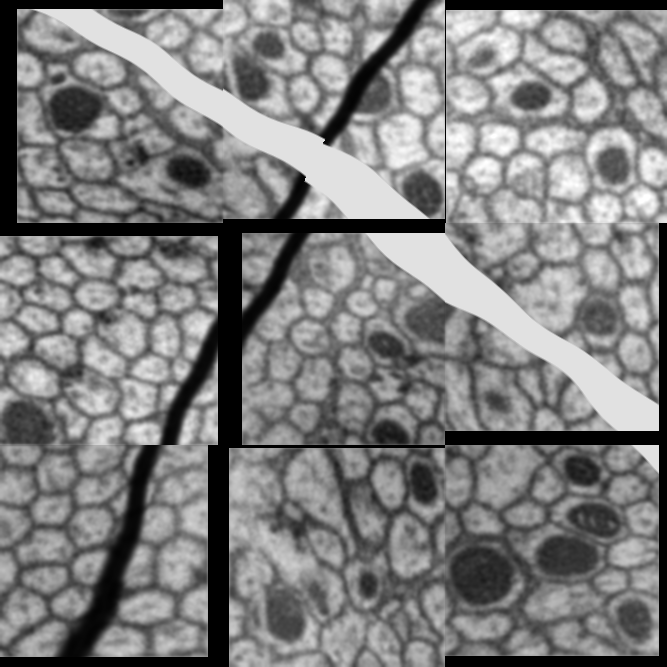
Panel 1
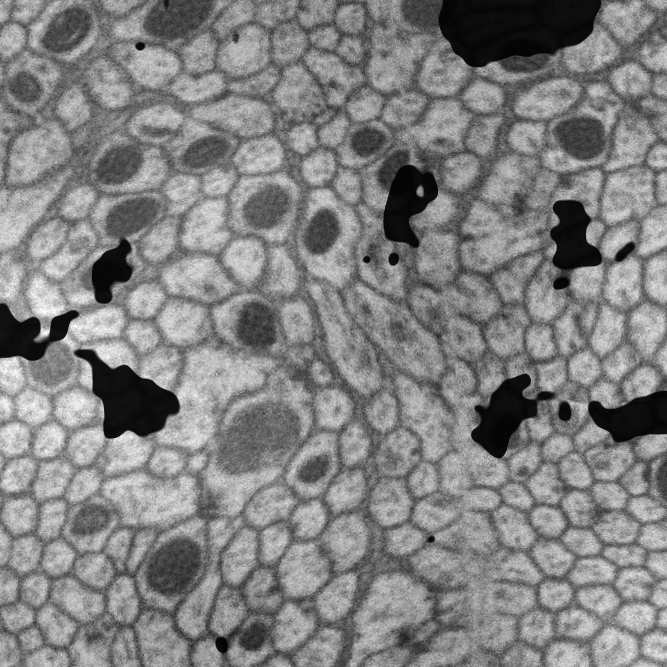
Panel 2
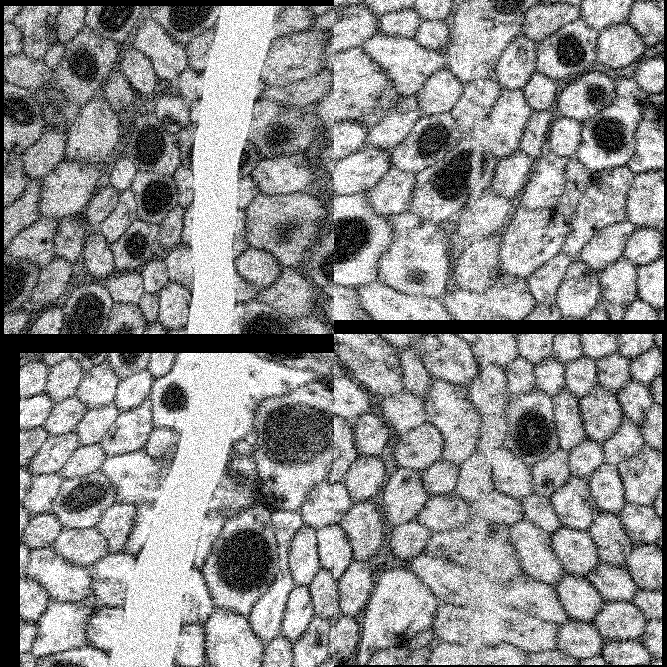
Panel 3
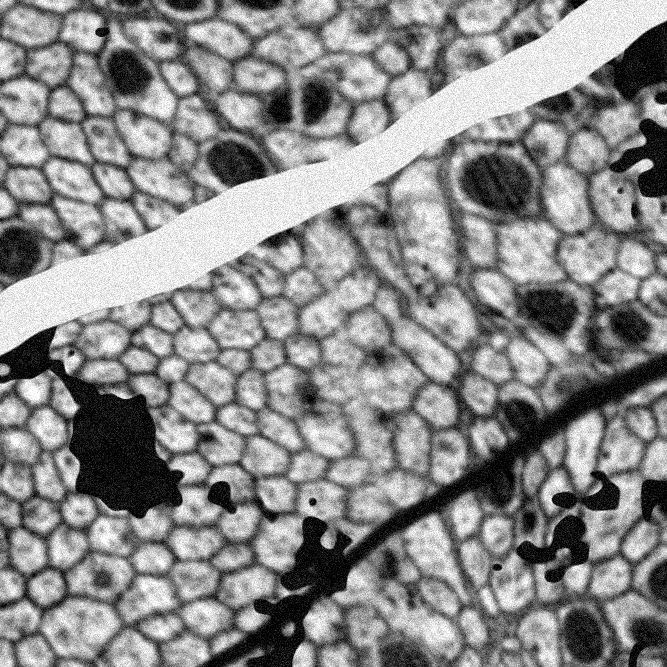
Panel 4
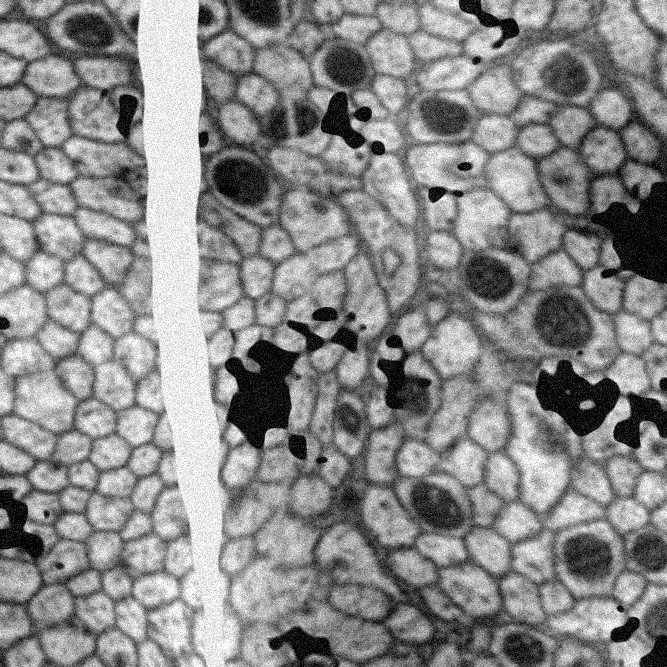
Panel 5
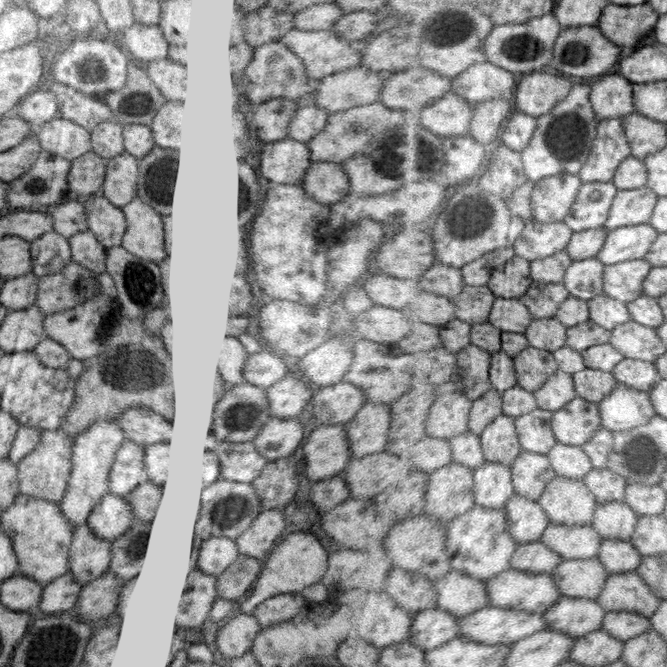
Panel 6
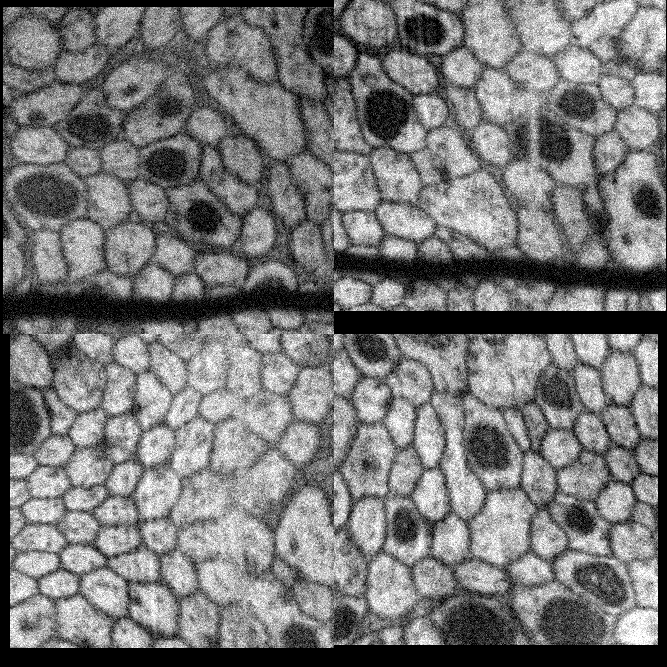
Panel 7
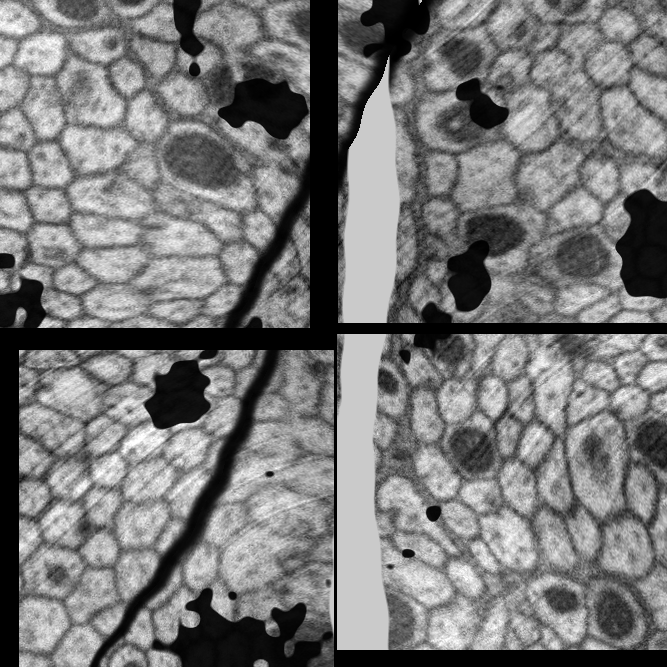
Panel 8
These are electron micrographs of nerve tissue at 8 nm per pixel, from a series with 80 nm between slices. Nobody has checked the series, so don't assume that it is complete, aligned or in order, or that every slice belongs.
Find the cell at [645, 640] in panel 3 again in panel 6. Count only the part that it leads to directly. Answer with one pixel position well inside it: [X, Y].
[583, 579]

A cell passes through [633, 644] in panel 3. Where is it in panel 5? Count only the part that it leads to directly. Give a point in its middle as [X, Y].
[150, 554]

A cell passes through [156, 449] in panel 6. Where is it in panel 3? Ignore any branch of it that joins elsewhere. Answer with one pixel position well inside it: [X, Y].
[327, 543]

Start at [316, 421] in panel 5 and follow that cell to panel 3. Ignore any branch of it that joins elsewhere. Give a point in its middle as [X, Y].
[438, 478]

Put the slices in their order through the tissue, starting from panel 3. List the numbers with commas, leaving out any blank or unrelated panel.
3, 2, 7, 1, 6, 4, 8, 5

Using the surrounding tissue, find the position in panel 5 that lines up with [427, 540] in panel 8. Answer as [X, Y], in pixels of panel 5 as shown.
[371, 593]

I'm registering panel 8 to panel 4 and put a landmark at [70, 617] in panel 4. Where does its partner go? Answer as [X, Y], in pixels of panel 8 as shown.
[29, 618]

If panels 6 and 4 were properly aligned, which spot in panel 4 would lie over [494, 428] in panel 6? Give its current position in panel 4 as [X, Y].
[272, 449]

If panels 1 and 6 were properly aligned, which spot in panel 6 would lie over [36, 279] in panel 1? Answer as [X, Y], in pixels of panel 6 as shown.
[591, 322]

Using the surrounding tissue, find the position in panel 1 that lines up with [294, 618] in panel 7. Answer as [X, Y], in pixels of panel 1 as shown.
[307, 565]

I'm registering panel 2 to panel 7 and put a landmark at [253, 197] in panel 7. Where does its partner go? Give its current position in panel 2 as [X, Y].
[44, 270]

